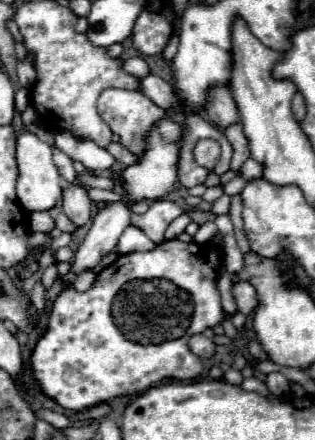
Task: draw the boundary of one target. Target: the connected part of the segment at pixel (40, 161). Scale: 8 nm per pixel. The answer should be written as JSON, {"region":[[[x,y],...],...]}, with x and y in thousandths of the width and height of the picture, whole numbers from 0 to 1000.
{"region":[[[70,300],[51,318],[51,373],[57,373],[57,459],[89,482],[146,482],[165,477],[184,455],[197,450],[197,409],[178,373],[165,368],[165,336],[159,327],[133,323],[114,305]]]}

